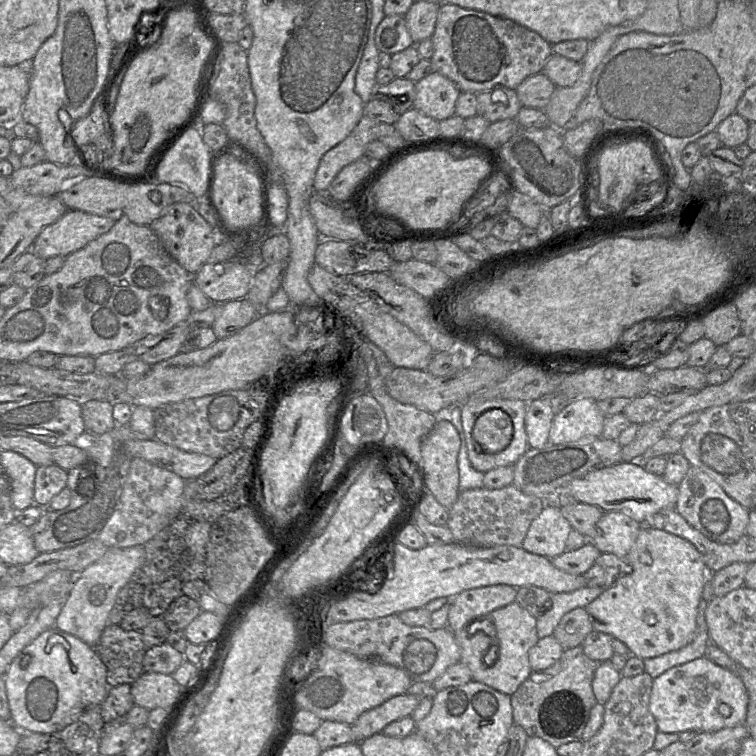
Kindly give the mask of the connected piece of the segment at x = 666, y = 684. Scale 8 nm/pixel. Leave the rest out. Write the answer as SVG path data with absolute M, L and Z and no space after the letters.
M706 657L672 667L654 678L649 700L657 731L663 733L714 732L742 725L747 707L748 694L742 680Z

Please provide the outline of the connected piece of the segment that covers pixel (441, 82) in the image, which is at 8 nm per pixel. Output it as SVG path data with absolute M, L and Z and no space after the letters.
M435 71L415 83L413 107L437 120L455 115L455 104L461 91L447 77Z

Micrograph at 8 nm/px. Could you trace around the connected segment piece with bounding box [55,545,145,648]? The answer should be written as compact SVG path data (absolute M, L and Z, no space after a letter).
M144 545L109 548L98 561L75 575L74 585L55 620L55 627L95 648L105 626L111 624L108 616L116 604L118 591L127 585L131 576L143 564L144 560Z

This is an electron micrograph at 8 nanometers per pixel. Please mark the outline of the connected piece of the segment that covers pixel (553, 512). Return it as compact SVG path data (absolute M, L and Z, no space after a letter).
M548 502L530 524L521 546L530 553L552 559L566 551L571 530L572 526L561 507L555 502Z

